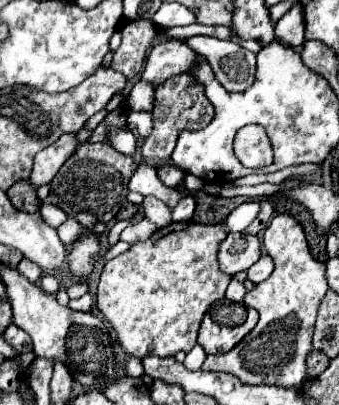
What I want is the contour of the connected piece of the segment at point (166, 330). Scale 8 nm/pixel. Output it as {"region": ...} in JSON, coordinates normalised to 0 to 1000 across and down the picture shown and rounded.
{"region":[[[504,551],[434,595],[398,600],[369,625],[316,644],[292,689],[286,763],[339,812],[369,872],[416,886],[451,872],[499,881],[569,862],[605,768],[664,733],[681,694],[670,674],[646,669],[640,649],[646,600],[664,585],[664,551]]]}

